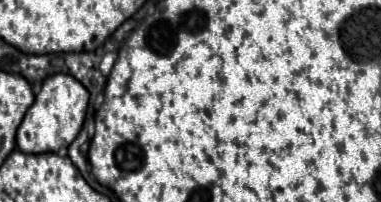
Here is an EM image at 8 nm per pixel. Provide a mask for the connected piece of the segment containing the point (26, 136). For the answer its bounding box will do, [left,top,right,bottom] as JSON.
[17,74,89,154]

